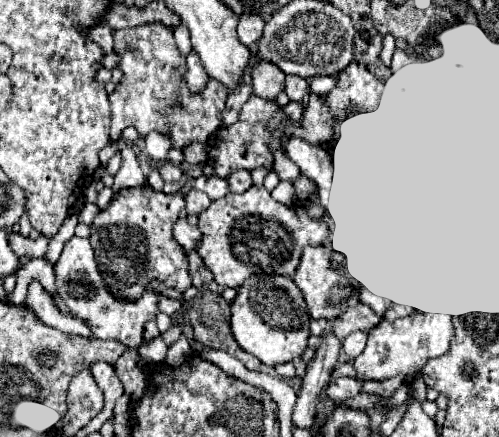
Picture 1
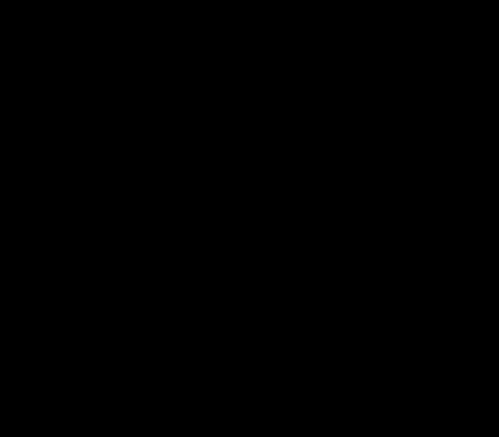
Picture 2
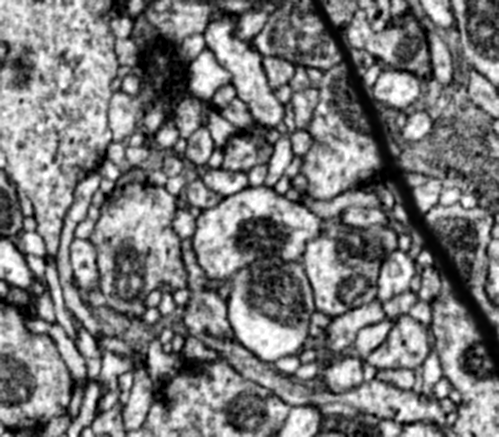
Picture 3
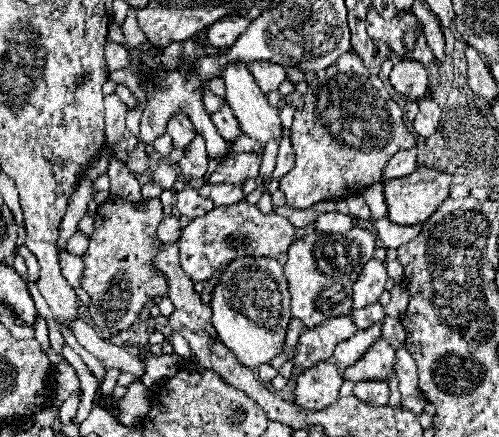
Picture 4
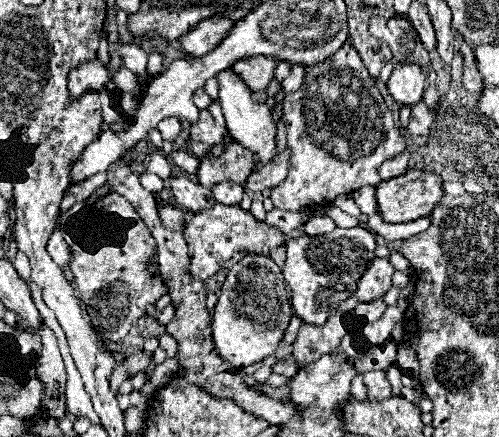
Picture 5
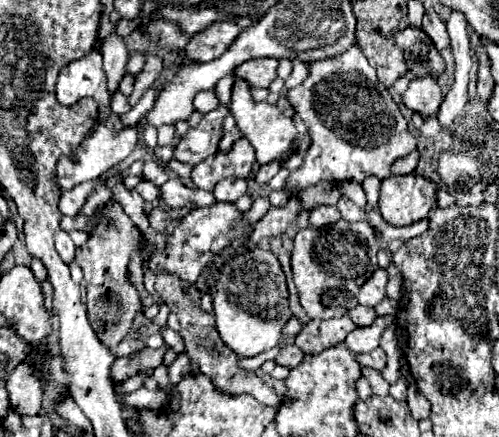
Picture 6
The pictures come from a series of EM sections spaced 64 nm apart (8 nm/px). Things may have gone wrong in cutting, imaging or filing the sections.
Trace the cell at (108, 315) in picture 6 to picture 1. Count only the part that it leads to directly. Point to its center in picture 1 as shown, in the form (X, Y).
(133, 241)

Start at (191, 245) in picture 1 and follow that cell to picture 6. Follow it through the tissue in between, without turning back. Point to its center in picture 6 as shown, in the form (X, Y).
(160, 220)

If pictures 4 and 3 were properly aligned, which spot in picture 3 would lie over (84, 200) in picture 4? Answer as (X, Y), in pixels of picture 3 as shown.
(89, 190)

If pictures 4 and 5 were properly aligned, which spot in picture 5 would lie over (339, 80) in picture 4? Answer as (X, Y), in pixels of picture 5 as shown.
(336, 79)

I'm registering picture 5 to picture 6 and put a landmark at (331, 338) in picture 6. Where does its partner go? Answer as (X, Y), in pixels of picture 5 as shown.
(327, 343)

